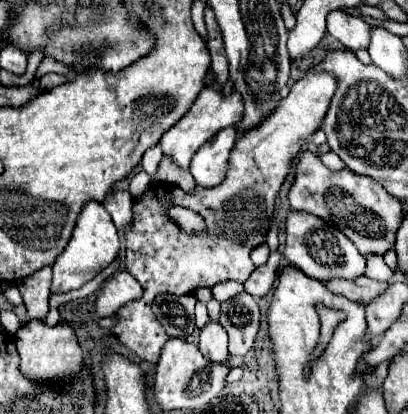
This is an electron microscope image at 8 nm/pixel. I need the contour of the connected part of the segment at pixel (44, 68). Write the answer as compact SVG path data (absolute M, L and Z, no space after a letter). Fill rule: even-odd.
M44 57L42 59L42 63L38 65L38 71L36 71L36 75L38 77L42 77L42 75L46 75L46 73L60 73L60 75L68 75L72 71L72 67L68 67L68 65L64 65L64 63L58 63L56 59L52 59L52 57Z

